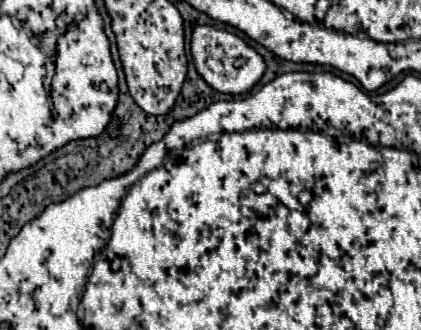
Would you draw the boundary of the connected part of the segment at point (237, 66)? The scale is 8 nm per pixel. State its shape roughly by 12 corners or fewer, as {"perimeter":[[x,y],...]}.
{"perimeter":[[197,26],[191,54],[223,94],[249,92],[265,60],[233,32]]}

